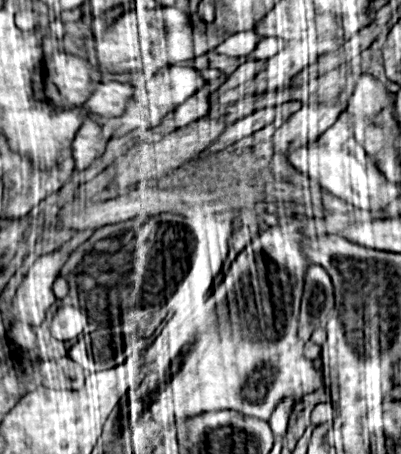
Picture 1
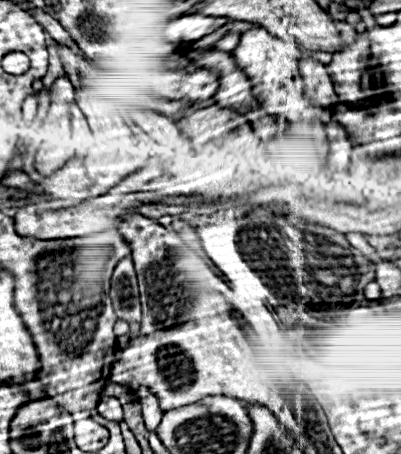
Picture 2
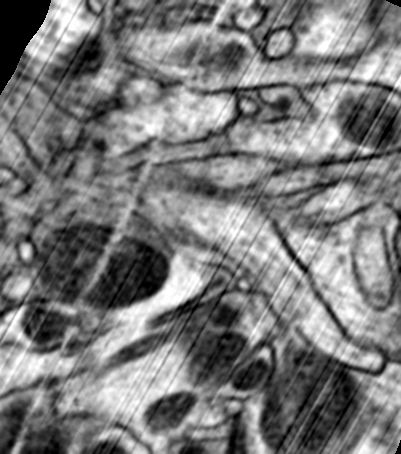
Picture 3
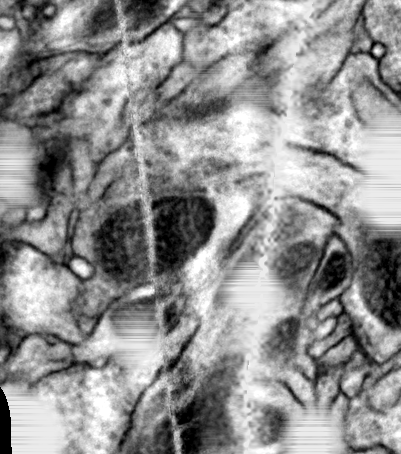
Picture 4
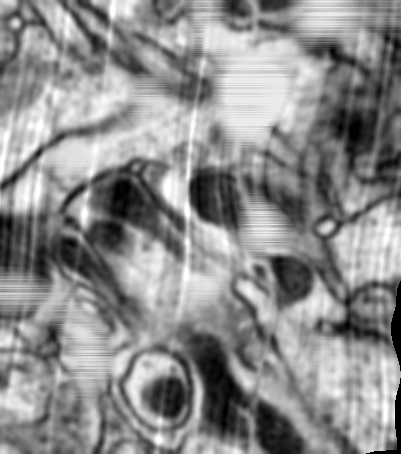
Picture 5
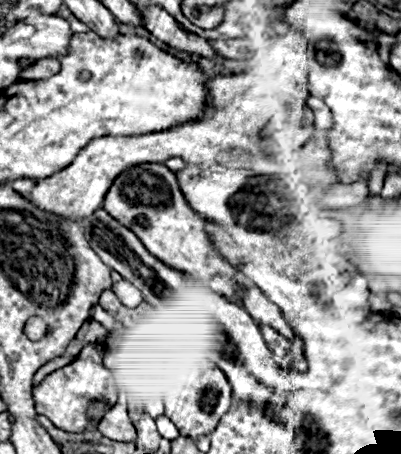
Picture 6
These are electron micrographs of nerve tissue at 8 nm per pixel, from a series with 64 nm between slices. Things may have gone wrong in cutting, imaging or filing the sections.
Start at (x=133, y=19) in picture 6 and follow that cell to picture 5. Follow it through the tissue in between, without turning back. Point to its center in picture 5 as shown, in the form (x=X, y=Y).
(x=96, y=26)

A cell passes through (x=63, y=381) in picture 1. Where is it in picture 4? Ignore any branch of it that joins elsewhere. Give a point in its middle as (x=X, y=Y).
(x=60, y=351)

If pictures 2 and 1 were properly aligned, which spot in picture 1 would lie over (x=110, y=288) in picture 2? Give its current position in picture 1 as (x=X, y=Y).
(x=334, y=300)

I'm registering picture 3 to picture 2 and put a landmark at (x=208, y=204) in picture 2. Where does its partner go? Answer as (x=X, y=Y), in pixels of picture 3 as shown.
(x=207, y=250)

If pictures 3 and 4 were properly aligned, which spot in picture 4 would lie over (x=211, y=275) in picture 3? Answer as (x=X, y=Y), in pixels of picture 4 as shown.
(x=250, y=188)

